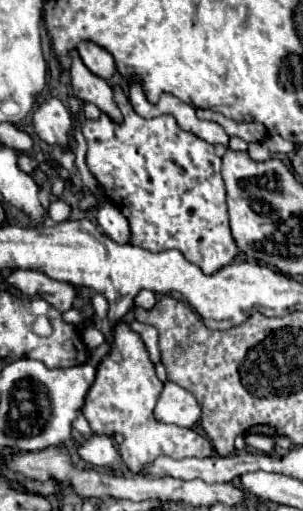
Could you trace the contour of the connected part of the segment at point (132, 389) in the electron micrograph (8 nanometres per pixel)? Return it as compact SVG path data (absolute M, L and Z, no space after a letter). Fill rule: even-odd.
M125 321L115 325L115 341L111 345L109 357L105 357L105 361L101 361L97 367L97 377L85 397L81 411L93 433L123 433L125 441L119 445L119 453L133 473L137 473L141 465L151 465L153 457L161 455L183 459L211 457L215 453L213 445L203 433L179 425L167 425L153 417L153 407L157 405L157 393L161 393L161 385L163 383L157 379L155 365L149 361L149 353L145 353L145 343L141 337L137 337L137 333L133 333Z

